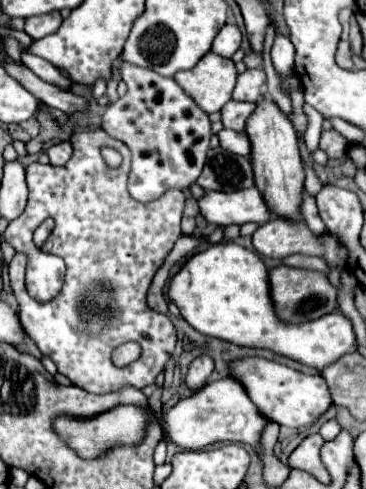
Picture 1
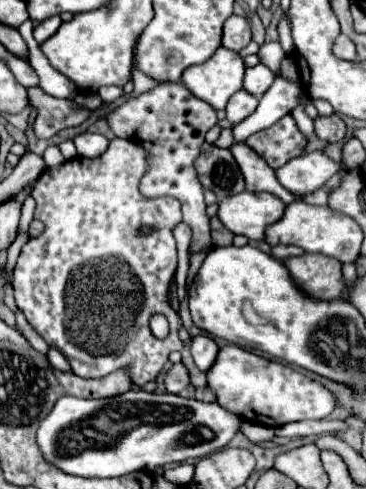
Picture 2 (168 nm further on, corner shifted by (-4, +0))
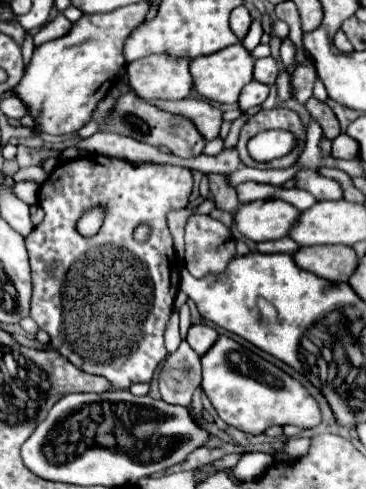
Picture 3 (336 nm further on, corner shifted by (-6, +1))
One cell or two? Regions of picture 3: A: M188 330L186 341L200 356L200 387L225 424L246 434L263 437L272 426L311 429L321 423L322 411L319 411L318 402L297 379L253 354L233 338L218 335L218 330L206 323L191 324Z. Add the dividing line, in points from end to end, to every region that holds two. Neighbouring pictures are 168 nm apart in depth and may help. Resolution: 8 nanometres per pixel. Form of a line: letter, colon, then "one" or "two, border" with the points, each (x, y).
A: two, border (218, 335), (212, 345), (200, 356)

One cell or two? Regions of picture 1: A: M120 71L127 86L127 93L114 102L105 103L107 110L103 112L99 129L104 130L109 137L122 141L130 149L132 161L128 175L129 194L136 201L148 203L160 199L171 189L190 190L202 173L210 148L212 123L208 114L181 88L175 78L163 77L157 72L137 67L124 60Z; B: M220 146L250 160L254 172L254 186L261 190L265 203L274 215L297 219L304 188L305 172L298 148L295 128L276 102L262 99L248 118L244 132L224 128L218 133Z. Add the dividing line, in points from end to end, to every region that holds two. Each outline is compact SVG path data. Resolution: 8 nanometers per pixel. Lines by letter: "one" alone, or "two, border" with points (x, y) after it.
A: one
B: two, border (243, 132), (250, 141), (250, 159)

